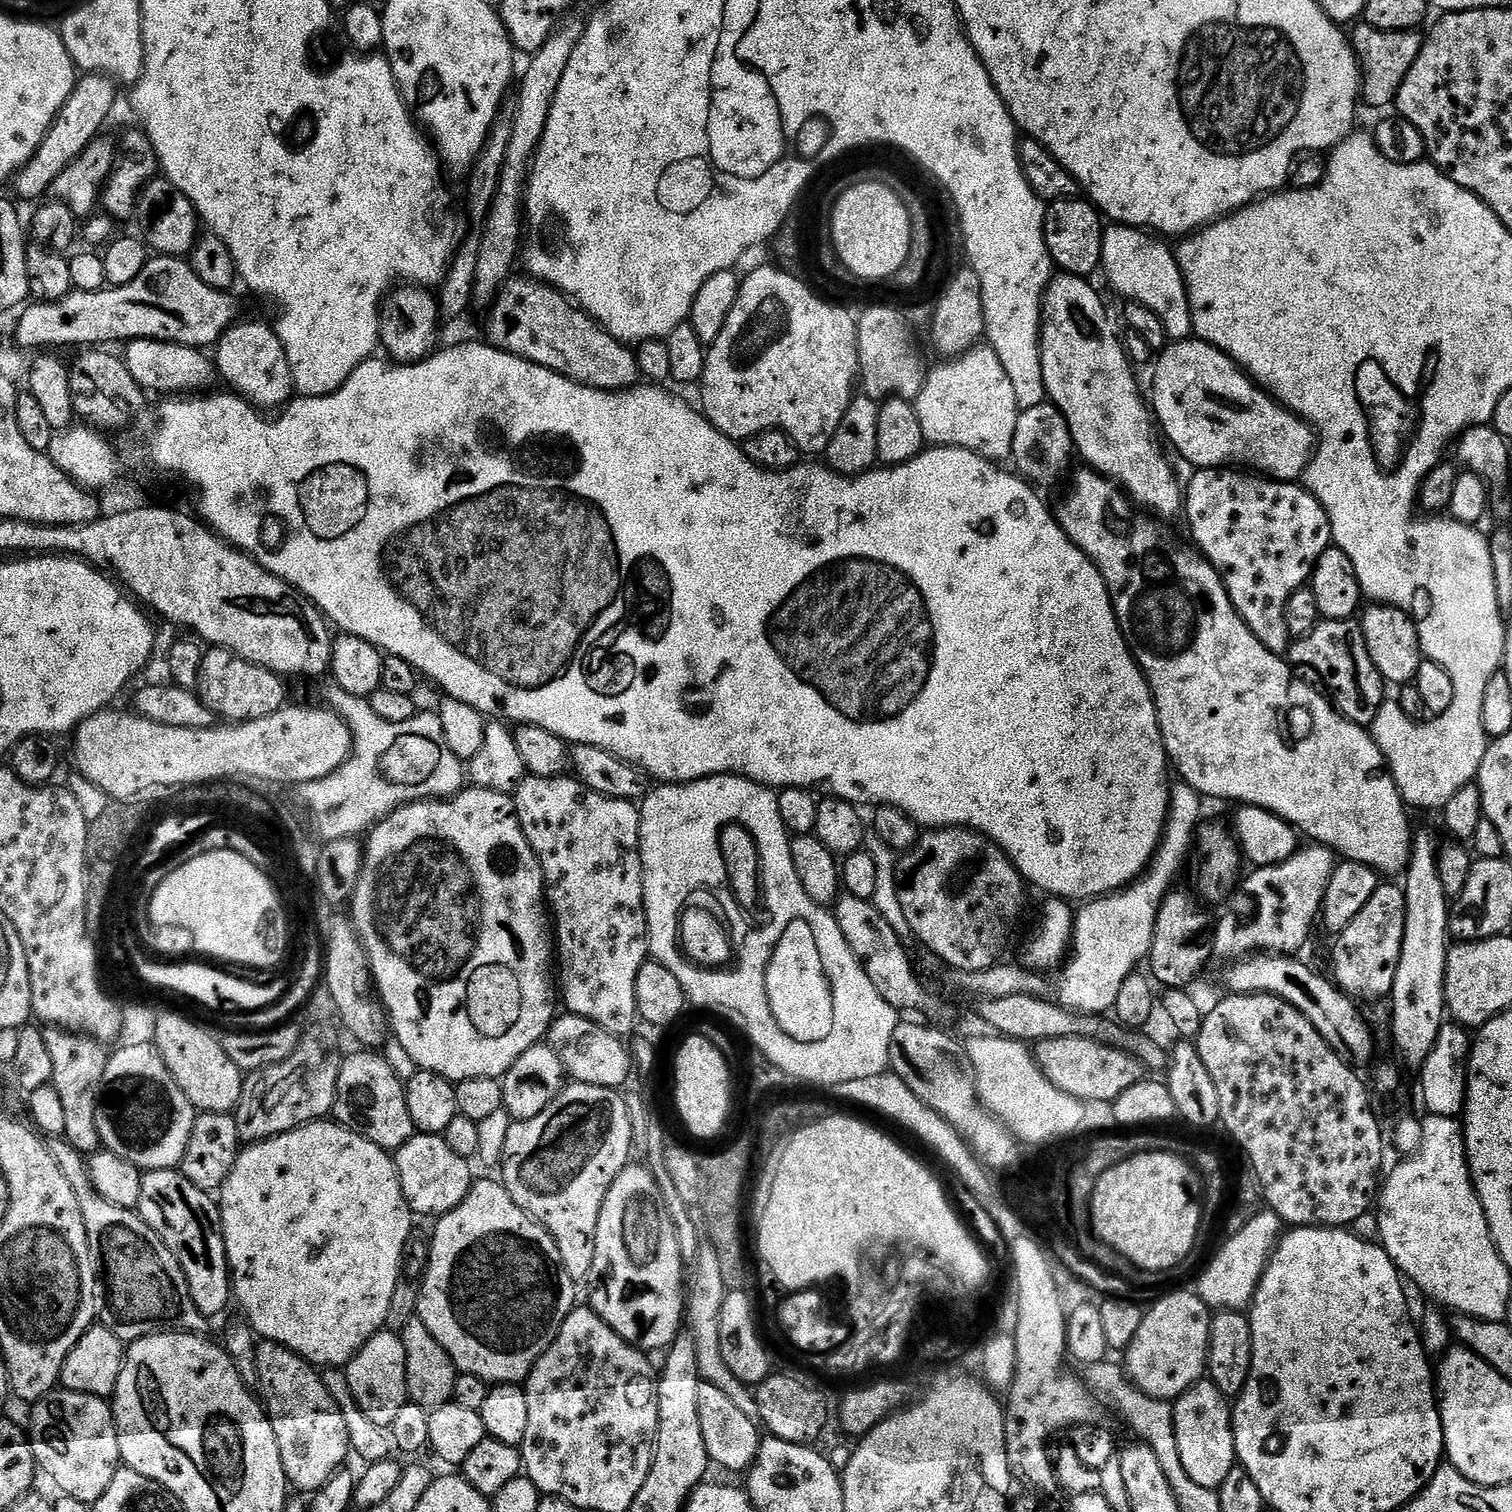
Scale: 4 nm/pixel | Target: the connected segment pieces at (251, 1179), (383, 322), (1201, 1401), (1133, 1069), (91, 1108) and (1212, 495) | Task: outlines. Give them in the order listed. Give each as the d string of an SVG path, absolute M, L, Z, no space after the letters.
M331 1119L315 1120L314 1123L303 1124L292 1132L284 1132L271 1140L262 1140L245 1147L236 1157L236 1164L224 1183L218 1203L220 1223L224 1226L222 1248L223 1251L228 1251L227 1267L232 1277L234 1300L237 1305L240 1303L244 1307L247 1322L260 1338L273 1344L283 1344L309 1364L321 1369L343 1369L368 1343L368 1339L387 1325L384 1323L392 1312L392 1299L395 1298L396 1287L400 1284L400 1267L404 1264L404 1251L408 1248L408 1239L412 1236L412 1220L414 1221L414 1213L404 1197L396 1161L389 1149L379 1148L365 1136L351 1132Z
M396 286L380 306L380 344L396 364L418 364L433 355L437 347L442 317L437 297L428 292L424 286Z
M1201 1382L1189 1388L1174 1404L1176 1437L1178 1452L1182 1454L1182 1466L1186 1466L1186 1474L1190 1474L1198 1486L1213 1490L1223 1489L1229 1483L1232 1464L1237 1463L1234 1412L1230 1404L1228 1408L1227 1403L1229 1401L1215 1383Z
M1077 1036L1035 1041L1034 1055L1037 1067L1058 1090L1089 1105L1111 1105L1142 1078L1142 1068L1135 1056Z
M61 1030L51 1034L53 1036L47 1037L49 1053L53 1056L53 1076L50 1084L55 1088L58 1098L62 1098L62 1108L66 1110L64 1136L81 1154L95 1154L102 1148L98 1134L98 1105L110 1059L109 1053L104 1053L105 1047L100 1042L87 1037L67 1034Z
M1201 468L1191 474L1193 475L1192 481L1188 486L1186 484L1186 512L1188 508L1188 524L1192 527L1193 538L1196 539L1195 547L1202 553L1204 559L1209 560L1215 566L1216 573L1224 579L1224 585L1230 594L1230 602L1236 607L1237 614L1244 619L1246 626L1250 626L1254 638L1258 638L1258 642L1262 642L1262 646L1266 646L1266 650L1270 650L1275 656L1287 657L1294 643L1294 638L1290 634L1290 626L1286 622L1288 603L1295 592L1299 592L1309 583L1312 569L1316 567L1318 558L1322 558L1322 554L1333 543L1332 527L1326 510L1322 510L1320 502L1312 497L1307 488L1296 482L1270 480L1259 474L1245 474L1243 471L1232 468Z

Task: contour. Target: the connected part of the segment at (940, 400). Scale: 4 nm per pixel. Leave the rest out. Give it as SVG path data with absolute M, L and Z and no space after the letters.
M977 346L960 356L945 359L944 364L934 367L927 373L925 384L915 398L918 423L922 426L922 434L929 445L942 448L961 448L993 462L1004 462L1013 455L1012 447L1016 437L1016 427L1020 421L1022 409L1018 406L1018 398L1014 398L1014 382L1002 370L1002 362L998 362L998 354L990 346Z

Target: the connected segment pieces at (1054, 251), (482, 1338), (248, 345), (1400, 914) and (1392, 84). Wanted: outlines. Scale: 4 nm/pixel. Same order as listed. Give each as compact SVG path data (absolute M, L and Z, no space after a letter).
M1087 199L1054 200L1047 205L1044 214L1044 241L1053 265L1061 273L1085 278L1092 278L1095 272L1099 273L1104 259L1105 231L1106 224L1101 213Z
M477 1179L468 1191L468 1197L458 1205L453 1212L439 1217L435 1221L436 1233L432 1236L432 1253L428 1256L428 1273L424 1276L424 1289L420 1292L420 1312L418 1319L430 1330L430 1334L444 1347L446 1354L456 1363L457 1369L466 1375L476 1375L478 1378L495 1382L497 1385L519 1385L527 1381L532 1367L540 1361L542 1354L556 1341L556 1335L564 1324L564 1319L574 1307L572 1301L573 1285L568 1279L562 1264L562 1254L556 1245L556 1239L544 1229L534 1217L528 1216L510 1198L510 1194L504 1189L503 1183L496 1180Z
M242 322L229 328L219 344L215 345L214 352L217 364L215 367L218 372L220 367L225 382L232 387L229 389L247 400L253 408L265 410L264 408L282 407L283 409L293 399L294 385L290 362L271 323L243 324Z
M1392 882L1381 883L1377 888L1374 898L1364 909L1357 914L1354 922L1346 926L1344 932L1335 937L1336 945L1332 948L1332 972L1334 983L1341 992L1352 997L1357 1002L1363 1000L1380 1000L1391 997L1392 987L1398 974L1398 966L1402 958L1402 944L1404 942L1404 931L1406 930L1406 898L1403 887L1396 888Z
M1363 22L1357 23L1355 28L1356 33L1351 33L1350 43L1356 54L1356 63L1360 66L1363 103L1368 103L1372 108L1395 105L1398 90L1410 74L1420 53L1420 47L1424 45L1425 37L1419 31L1383 32Z

